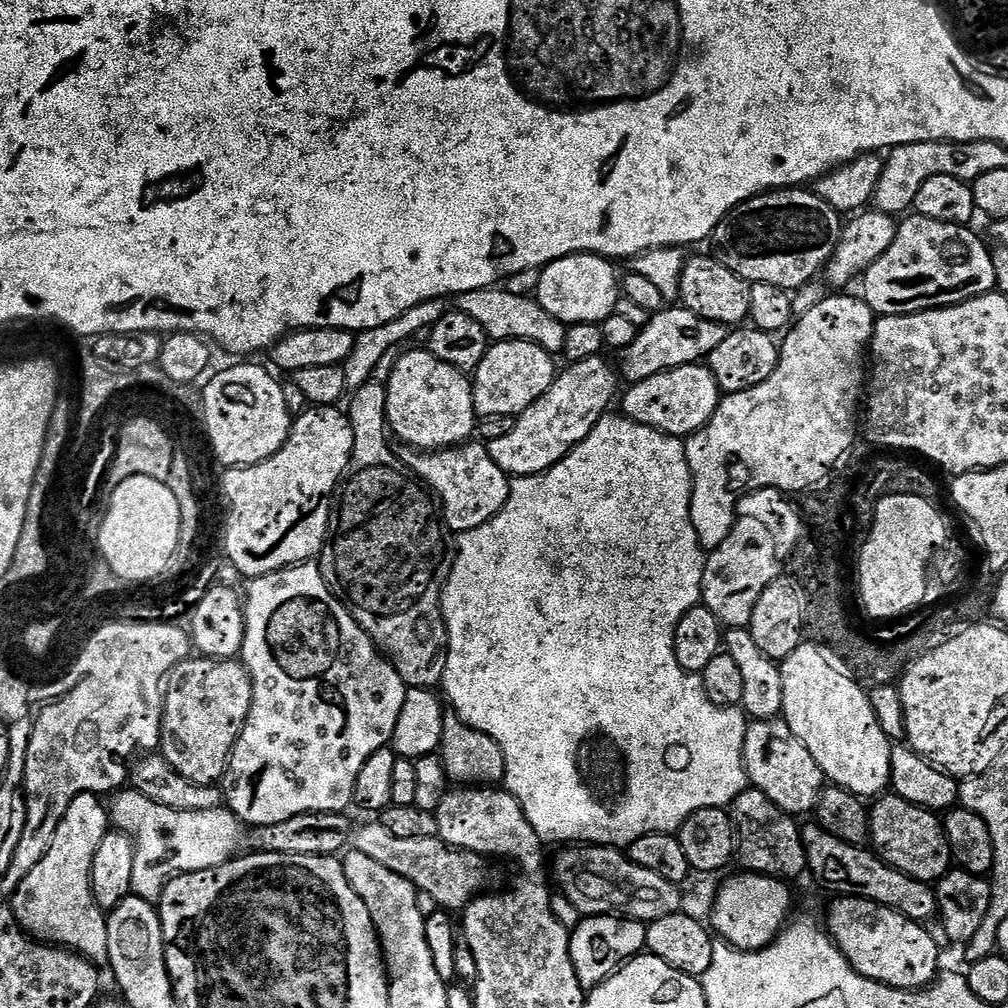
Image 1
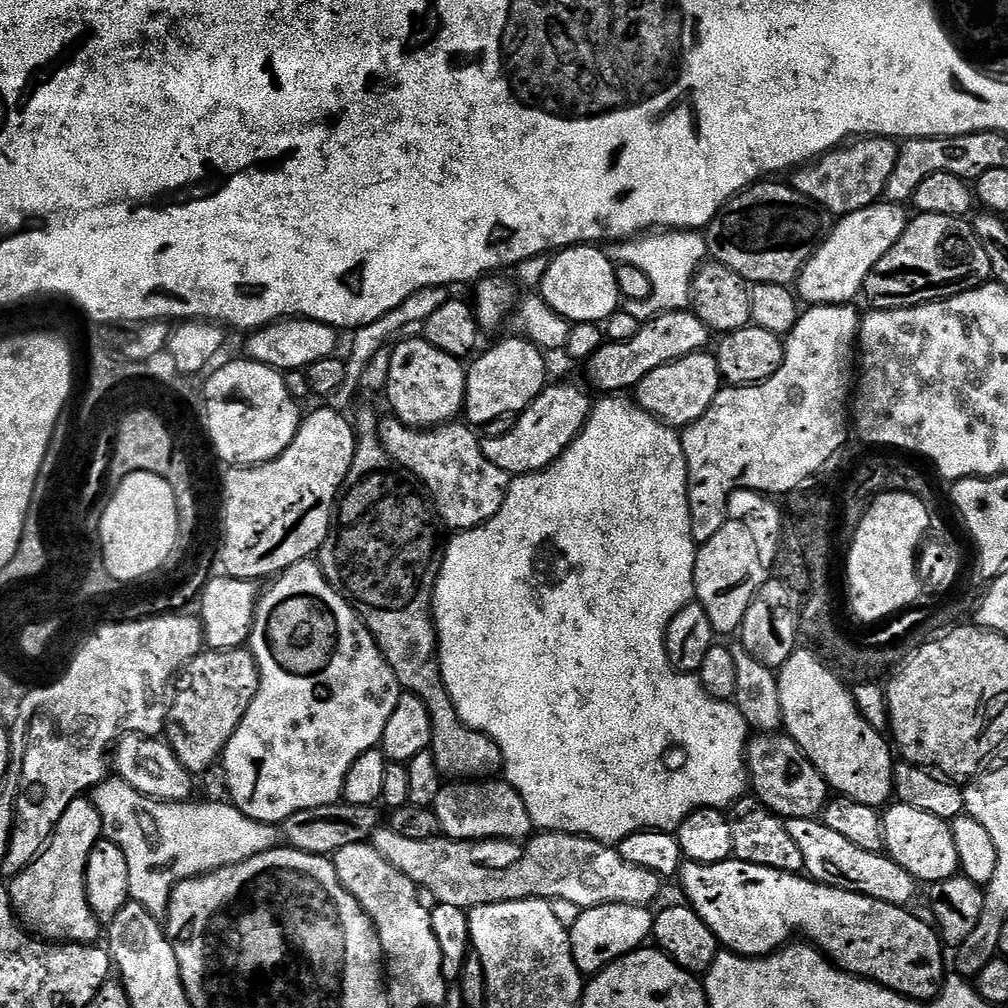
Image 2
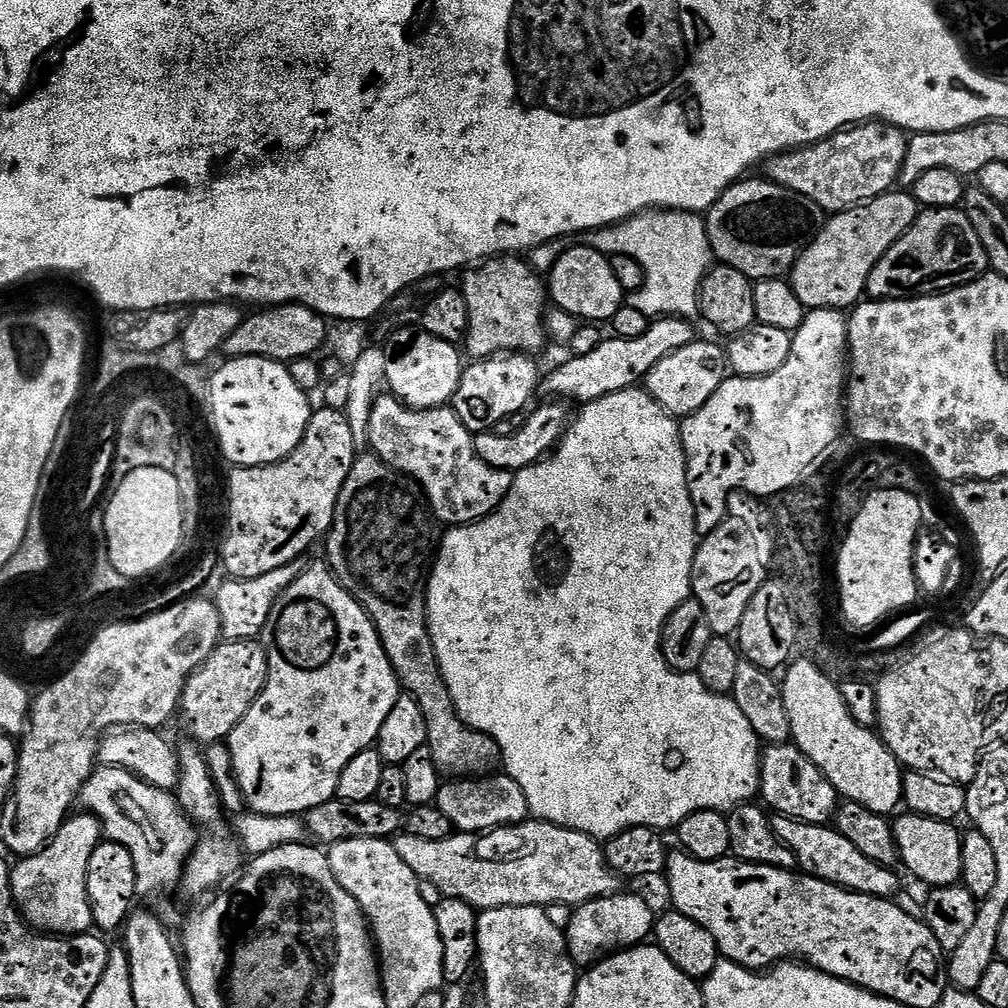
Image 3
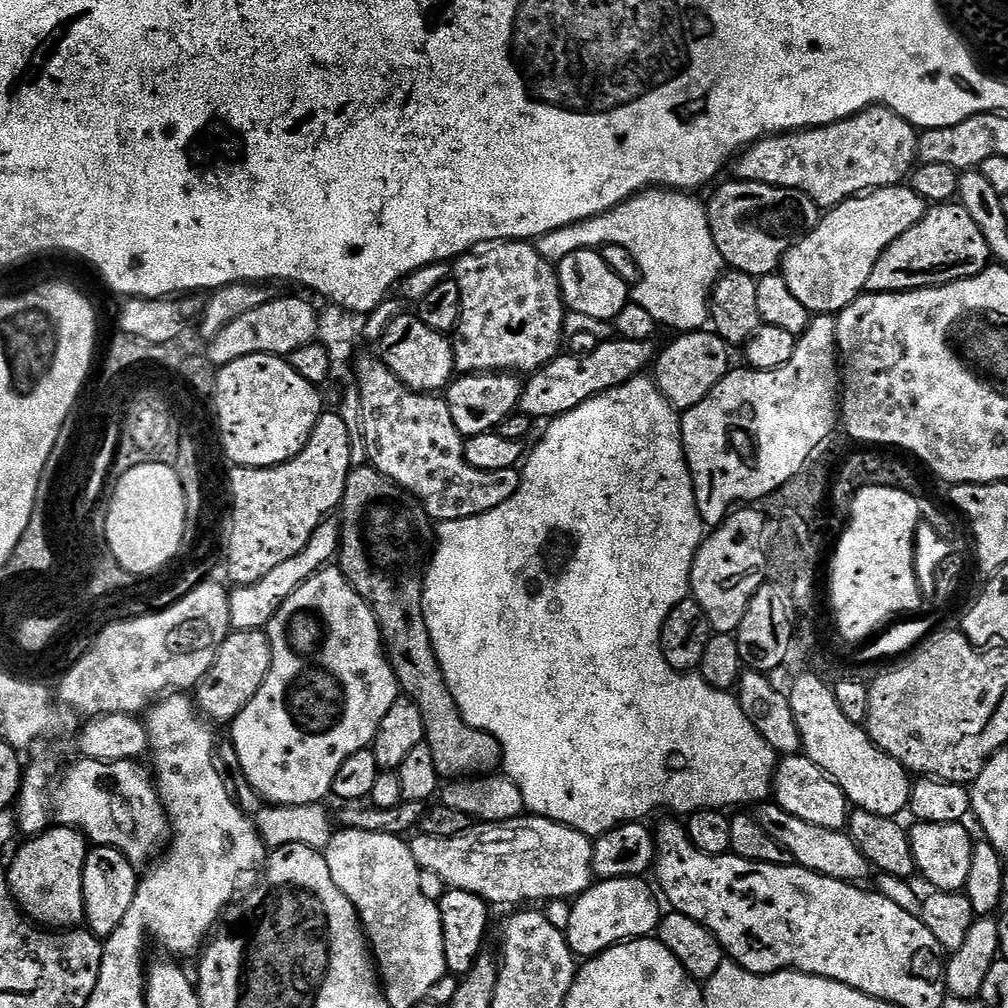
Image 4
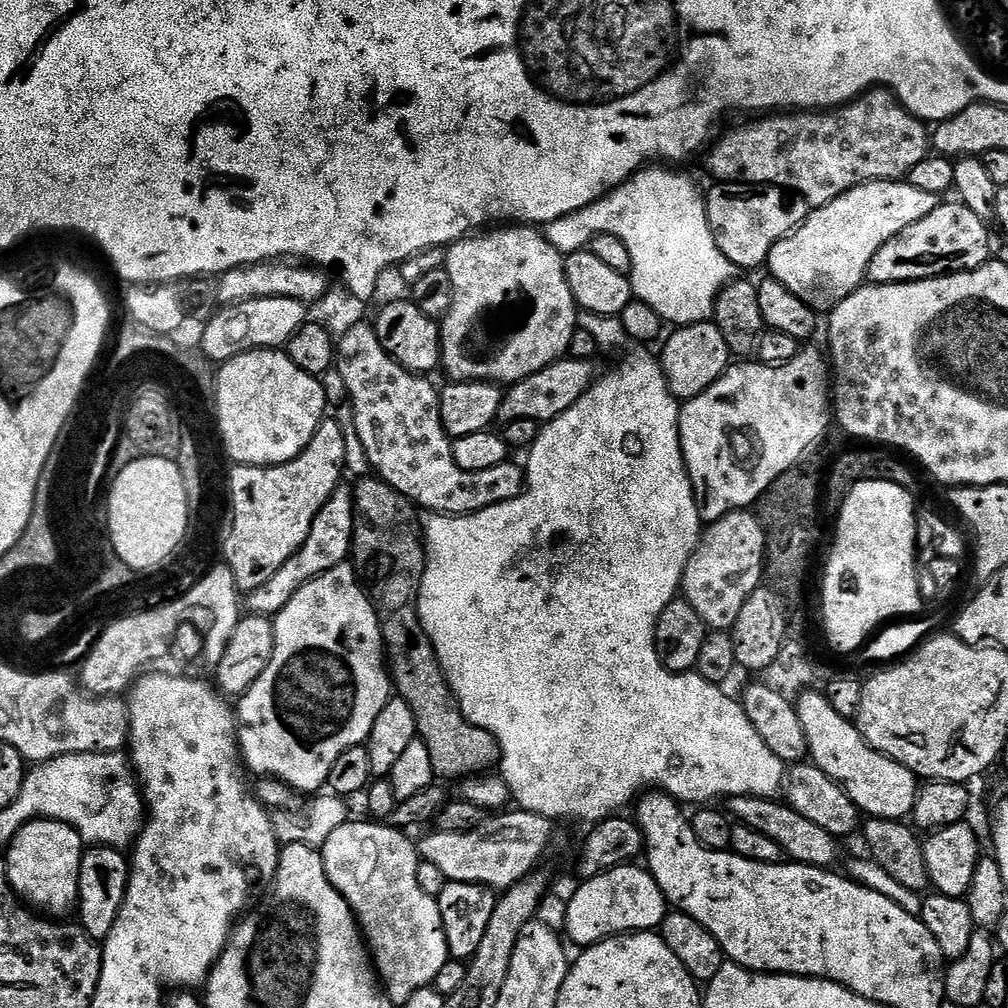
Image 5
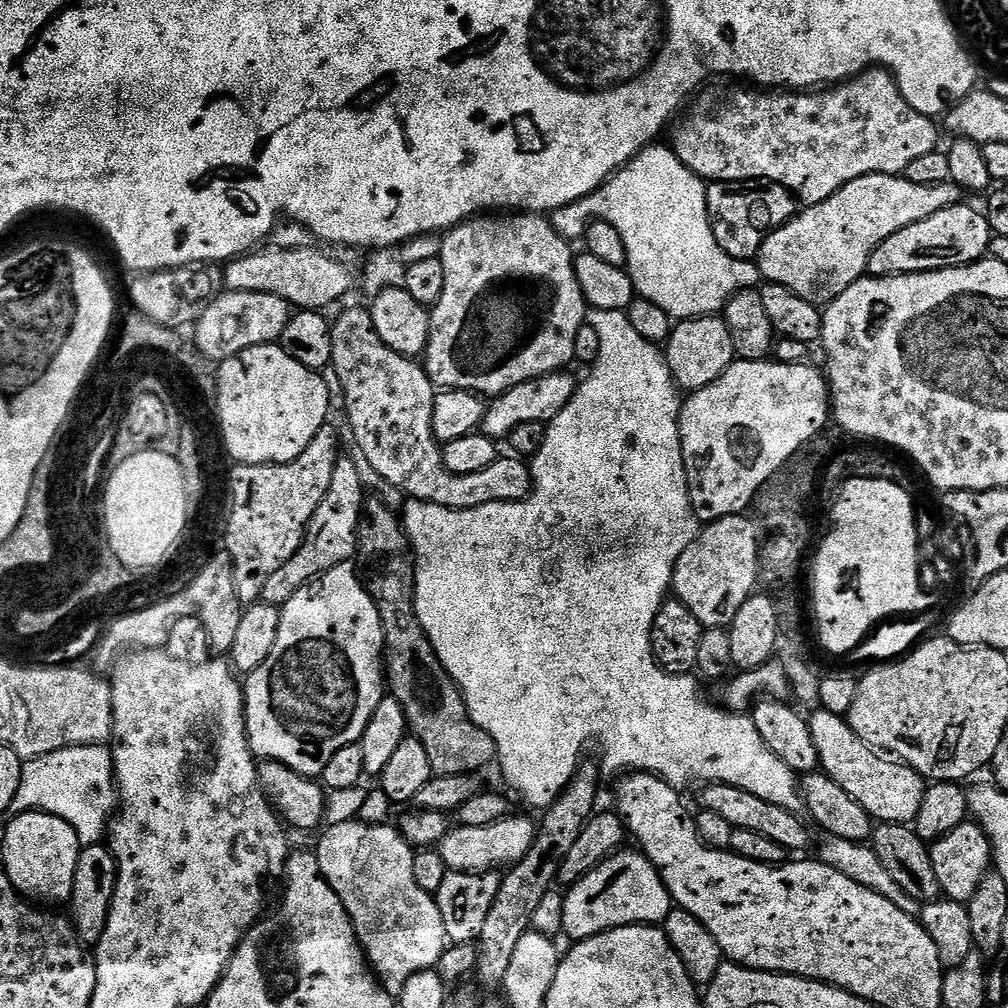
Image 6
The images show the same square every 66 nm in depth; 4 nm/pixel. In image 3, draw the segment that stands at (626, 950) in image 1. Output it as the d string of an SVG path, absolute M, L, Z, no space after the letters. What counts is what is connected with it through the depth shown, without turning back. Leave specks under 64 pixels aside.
M617 894L615 896L603 896L597 900L588 900L585 904L579 905L573 911L572 921L566 930L566 939L568 941L568 952L572 956L572 961L577 966L591 966L598 961L603 960L605 956L612 955L626 948L635 948L647 941L654 932L654 911L640 896L624 896Z

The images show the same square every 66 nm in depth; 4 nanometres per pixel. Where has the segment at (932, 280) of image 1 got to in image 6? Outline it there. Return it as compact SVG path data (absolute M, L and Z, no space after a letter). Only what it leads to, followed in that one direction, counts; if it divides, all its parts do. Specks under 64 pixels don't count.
M967 202L952 204L938 210L938 214L930 214L930 218L922 218L922 222L914 222L898 230L898 234L890 234L890 238L883 240L874 254L870 254L867 275L909 276L947 268L965 268L989 255L992 238L988 219L979 207L971 208Z

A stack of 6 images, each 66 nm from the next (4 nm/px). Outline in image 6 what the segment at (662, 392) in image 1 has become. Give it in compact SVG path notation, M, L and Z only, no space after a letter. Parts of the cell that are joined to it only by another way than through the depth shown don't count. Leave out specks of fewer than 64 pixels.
M719 315L698 316L695 320L681 320L673 327L666 345L666 359L677 389L691 394L717 380L737 359L737 354L723 318Z

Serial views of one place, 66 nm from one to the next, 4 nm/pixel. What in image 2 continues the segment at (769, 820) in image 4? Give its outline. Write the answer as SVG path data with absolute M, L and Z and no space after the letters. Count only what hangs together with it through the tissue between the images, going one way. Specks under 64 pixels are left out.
M798 818L787 821L790 838L798 845L802 854L804 872L817 884L825 884L838 890L846 890L854 894L862 894L874 898L878 902L893 904L899 908L908 908L916 896L918 882L902 865L891 860L888 855L870 850L861 850L842 838L835 830L830 830L823 819Z

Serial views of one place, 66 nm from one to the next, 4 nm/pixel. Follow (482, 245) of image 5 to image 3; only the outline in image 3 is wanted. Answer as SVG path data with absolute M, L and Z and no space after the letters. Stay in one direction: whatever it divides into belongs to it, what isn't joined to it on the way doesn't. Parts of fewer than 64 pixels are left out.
M516 254L489 259L463 273L462 291L466 310L470 310L466 345L472 358L487 360L501 354L536 354L543 346L546 284L527 259Z

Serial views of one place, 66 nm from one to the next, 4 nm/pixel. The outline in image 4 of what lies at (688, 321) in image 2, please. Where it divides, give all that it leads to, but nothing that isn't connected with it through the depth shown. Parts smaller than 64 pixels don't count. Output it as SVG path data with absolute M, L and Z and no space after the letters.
M619 338L605 339L590 354L570 356L561 354L556 356L546 366L542 366L537 372L531 373L523 381L520 389L519 411L525 416L531 416L533 421L551 421L557 416L566 414L582 402L602 394L606 390L614 390L626 382L630 382L635 376L641 375L644 368L653 363L653 345L647 340L642 342L630 342Z

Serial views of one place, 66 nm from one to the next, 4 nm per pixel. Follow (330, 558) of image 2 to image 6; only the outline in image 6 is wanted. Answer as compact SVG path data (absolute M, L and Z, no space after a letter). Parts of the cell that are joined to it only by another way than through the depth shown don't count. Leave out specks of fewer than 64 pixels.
M369 499L367 501L364 515L360 521L360 538L356 545L356 554L354 557L356 571L360 573L360 581L364 583L364 589L372 595L372 601L376 604L377 610L380 612L380 621L384 627L384 666L386 669L386 688L396 701L402 706L402 710L406 714L406 722L408 723L408 731L418 742L422 742L422 746L426 750L426 754L430 757L430 766L433 773L438 776L466 776L469 774L479 773L479 768L484 768L488 763L497 759L496 743L494 738L490 738L490 734L486 734L486 730L482 730L482 726L478 726L470 718L468 707L464 701L464 695L461 694L460 688L450 678L450 674L442 666L442 662L438 658L438 654L434 654L434 646L430 642L428 635L422 630L422 626L416 617L416 602L414 599L414 589L416 586L416 566L412 555L411 547L408 543L408 533L404 531L404 526L399 515L396 516L383 504L380 500Z

